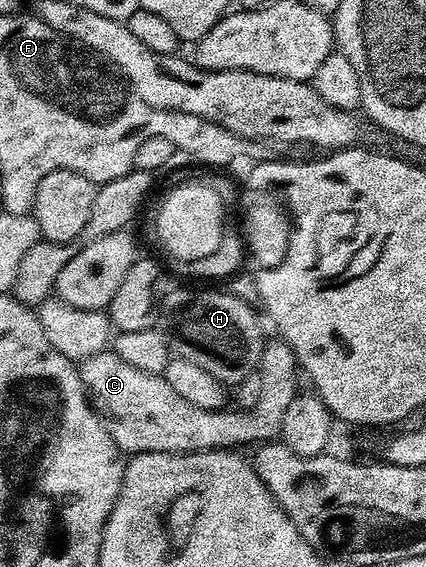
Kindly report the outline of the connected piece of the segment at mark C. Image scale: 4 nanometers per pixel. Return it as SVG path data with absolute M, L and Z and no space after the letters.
M275 340L261 348L258 372L262 378L262 395L252 409L194 407L194 403L186 403L186 399L166 383L163 375L138 371L138 367L122 363L122 359L111 351L81 360L78 368L92 408L100 414L117 449L125 454L199 453L201 449L232 451L240 447L236 445L275 442L280 436L286 407L290 407L290 399L296 397L296 356L287 341Z

